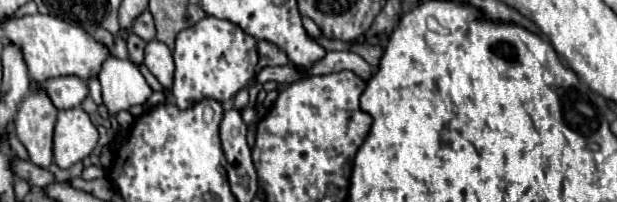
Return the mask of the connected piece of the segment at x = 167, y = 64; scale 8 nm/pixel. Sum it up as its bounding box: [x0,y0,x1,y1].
[145,39,175,89]

